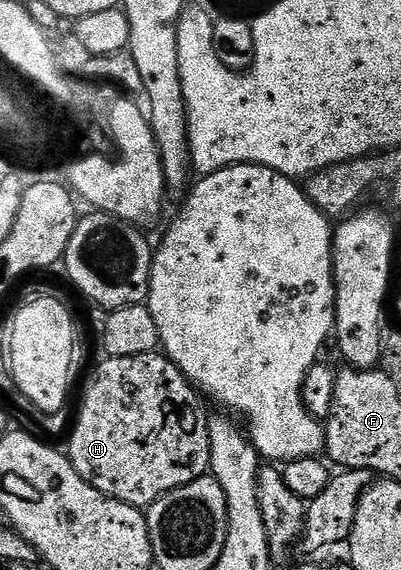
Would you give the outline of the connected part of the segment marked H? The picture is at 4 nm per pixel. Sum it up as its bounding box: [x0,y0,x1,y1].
[68,350,210,509]

